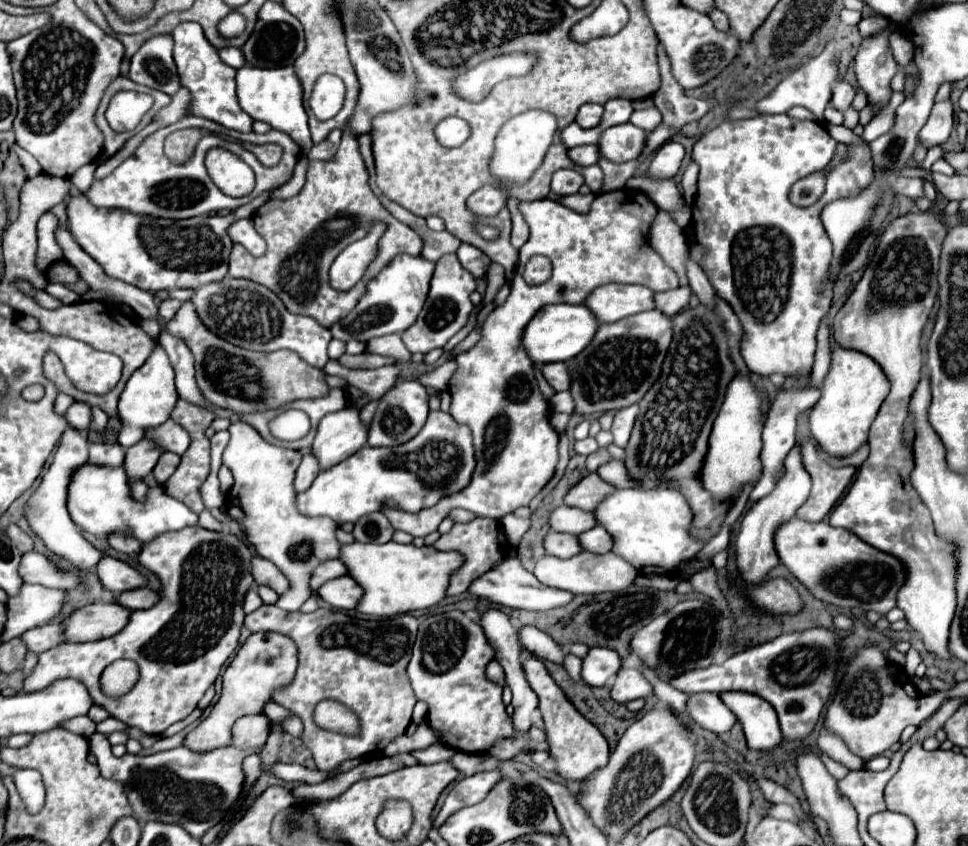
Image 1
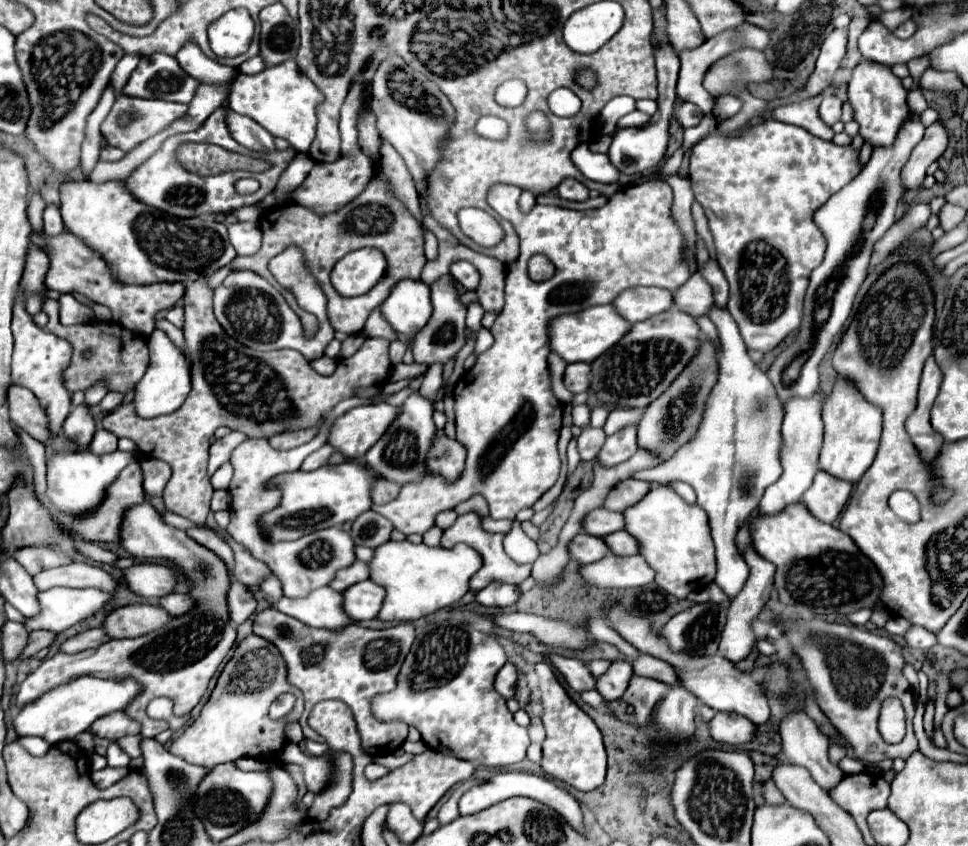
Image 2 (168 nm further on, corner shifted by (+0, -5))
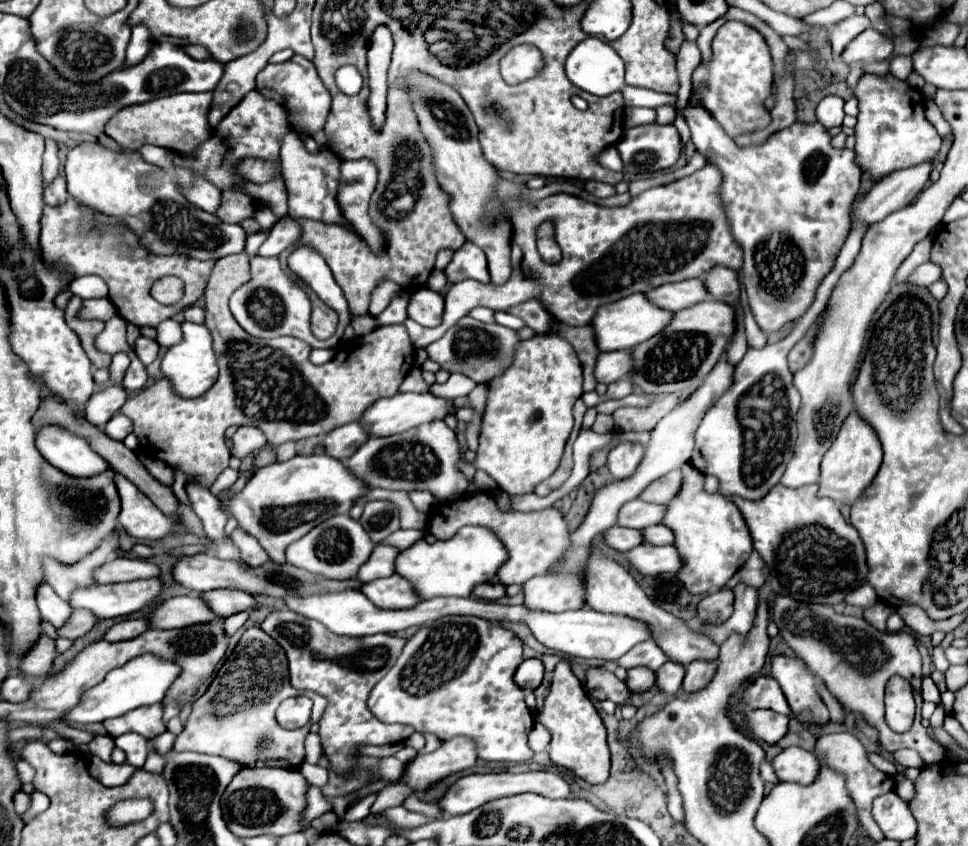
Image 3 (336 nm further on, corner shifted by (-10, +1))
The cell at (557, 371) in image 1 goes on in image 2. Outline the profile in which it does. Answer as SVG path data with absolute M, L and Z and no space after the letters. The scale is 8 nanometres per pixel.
M587 362L569 364L565 370L565 386L569 386L569 390L573 394L589 392L589 388L591 388L591 364L587 364Z

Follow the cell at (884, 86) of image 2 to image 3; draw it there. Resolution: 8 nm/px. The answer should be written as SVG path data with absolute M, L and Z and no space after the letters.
M863 74L859 84L855 86L855 98L859 100L859 114L857 114L857 126L855 126L855 154L859 160L857 164L861 170L869 172L873 182L883 178L885 174L901 168L909 168L915 164L921 164L925 160L933 160L941 146L941 136L937 130L927 122L925 118L925 100L919 90L913 90L905 80L895 80L893 76L875 76L875 74Z

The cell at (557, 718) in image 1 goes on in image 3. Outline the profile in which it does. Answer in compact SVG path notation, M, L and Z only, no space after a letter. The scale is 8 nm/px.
M565 660L555 666L551 690L545 700L543 712L537 714L537 722L541 722L551 732L549 756L553 764L573 770L589 784L603 784L603 780L607 780L611 768L611 754L607 748L607 732L603 728L603 720Z

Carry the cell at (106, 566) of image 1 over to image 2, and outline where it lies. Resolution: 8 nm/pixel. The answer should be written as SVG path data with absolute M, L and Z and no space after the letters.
M137 564L125 570L125 580L135 594L147 600L157 600L171 594L179 582L175 570L163 564Z

